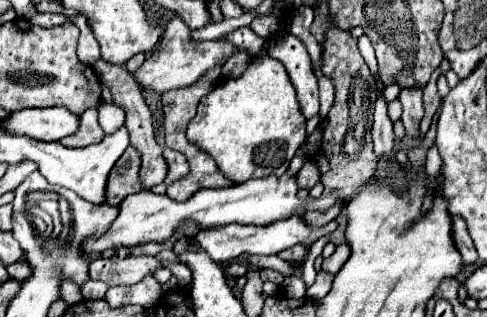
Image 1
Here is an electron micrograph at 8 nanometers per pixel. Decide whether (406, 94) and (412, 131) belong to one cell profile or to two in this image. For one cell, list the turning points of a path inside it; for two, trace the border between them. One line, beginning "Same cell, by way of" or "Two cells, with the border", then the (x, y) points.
Same cell, by way of (409, 124)

